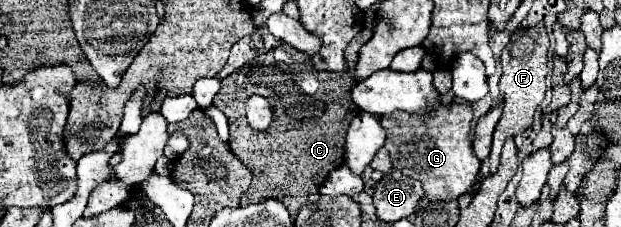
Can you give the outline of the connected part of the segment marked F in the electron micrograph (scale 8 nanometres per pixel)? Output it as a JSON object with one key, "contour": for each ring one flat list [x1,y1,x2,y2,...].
{"contour":[[543,26,537,28,519,28,507,48,501,54,501,64,503,64,503,74,499,88,505,96,503,102,503,116,495,128,493,134,493,148,489,154,491,162,491,174,497,172,499,166,499,156,501,148,507,138,515,138,517,134,523,134,531,124,533,124,533,114,537,106,545,98,545,78,547,78,547,48,549,48,549,36]]}

